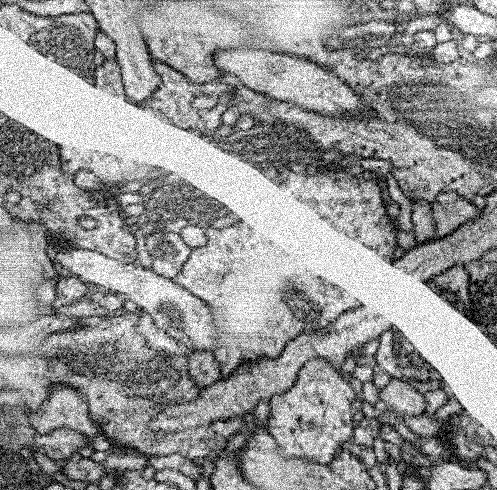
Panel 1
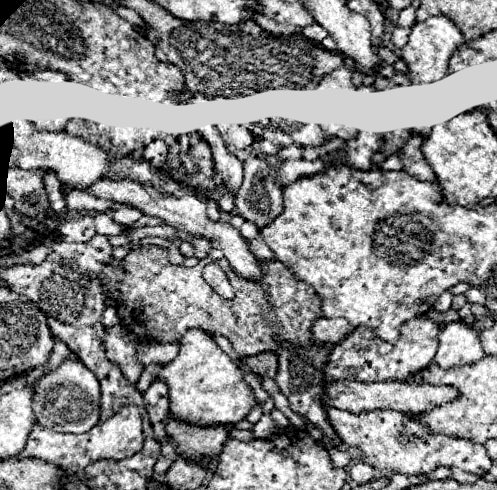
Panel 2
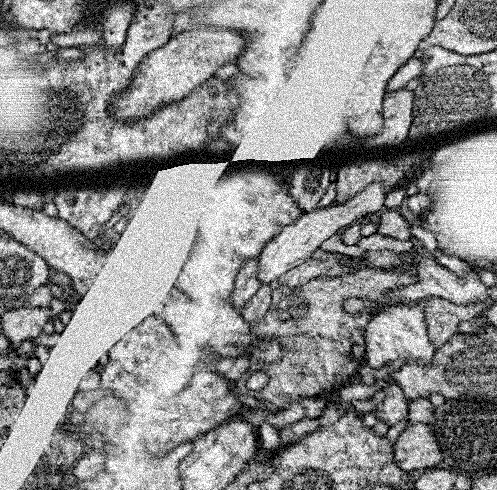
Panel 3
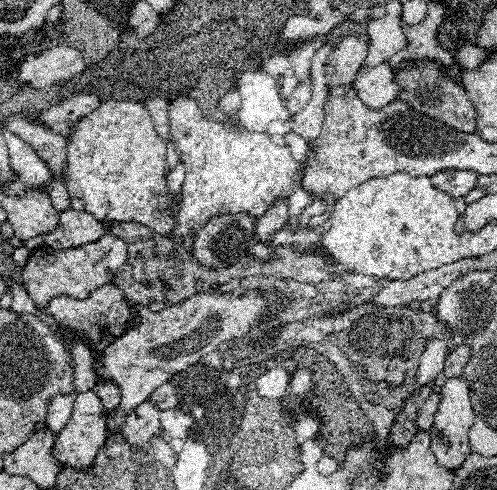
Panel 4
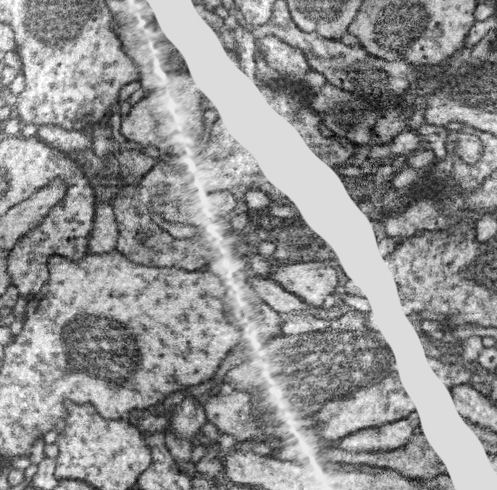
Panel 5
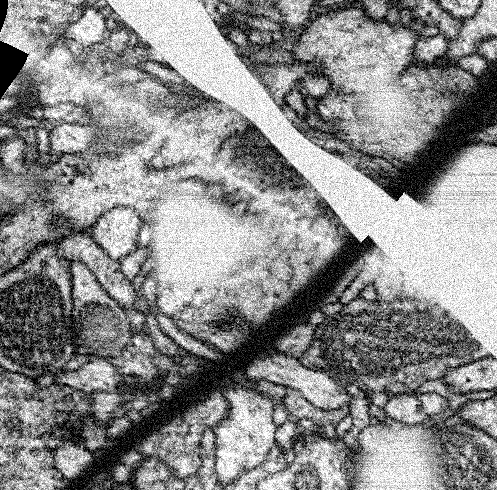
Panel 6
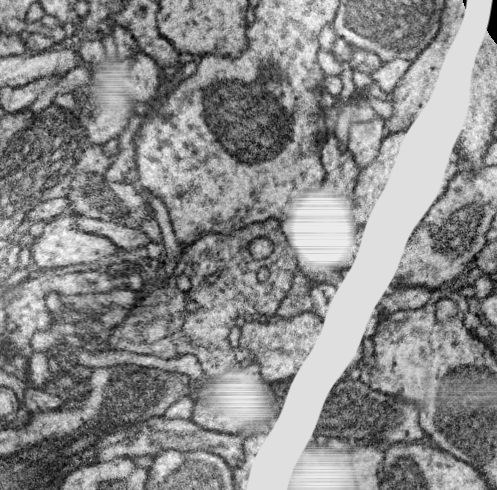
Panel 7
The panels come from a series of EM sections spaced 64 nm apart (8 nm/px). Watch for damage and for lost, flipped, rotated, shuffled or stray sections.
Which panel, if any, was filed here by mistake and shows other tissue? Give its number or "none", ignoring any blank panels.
4

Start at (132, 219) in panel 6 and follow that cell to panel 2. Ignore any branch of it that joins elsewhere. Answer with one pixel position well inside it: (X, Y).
(457, 342)

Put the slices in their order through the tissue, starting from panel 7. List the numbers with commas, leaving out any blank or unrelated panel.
7, 5, 2, 6, 1, 3

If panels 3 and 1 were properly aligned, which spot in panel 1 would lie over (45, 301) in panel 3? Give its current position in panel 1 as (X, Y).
(379, 377)

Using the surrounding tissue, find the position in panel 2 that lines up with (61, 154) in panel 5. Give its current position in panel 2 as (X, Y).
(332, 419)

